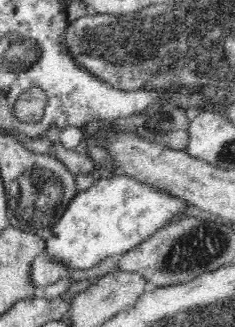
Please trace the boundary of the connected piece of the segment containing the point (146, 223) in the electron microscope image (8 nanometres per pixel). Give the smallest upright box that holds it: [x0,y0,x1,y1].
[45,173,187,270]

